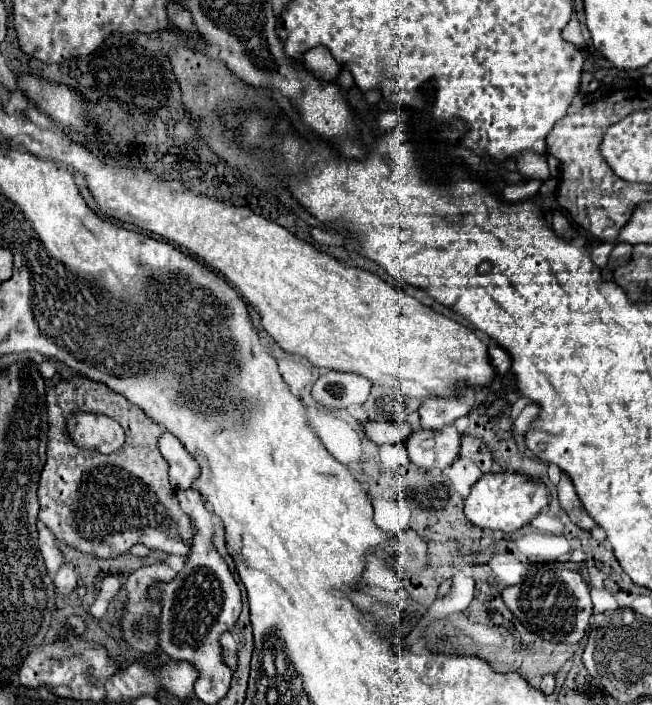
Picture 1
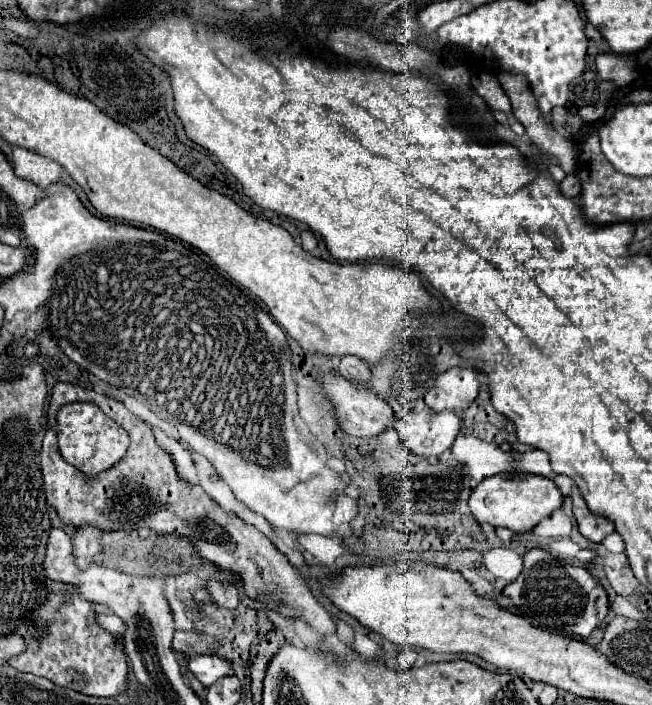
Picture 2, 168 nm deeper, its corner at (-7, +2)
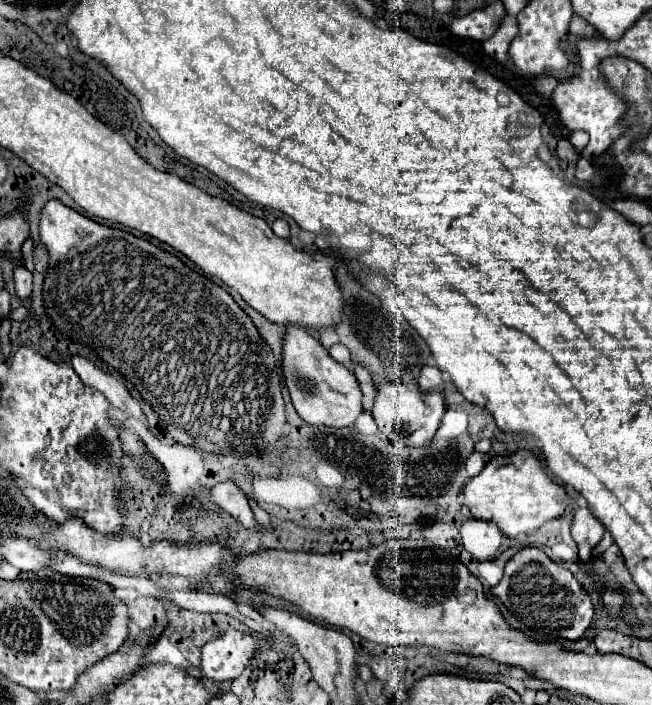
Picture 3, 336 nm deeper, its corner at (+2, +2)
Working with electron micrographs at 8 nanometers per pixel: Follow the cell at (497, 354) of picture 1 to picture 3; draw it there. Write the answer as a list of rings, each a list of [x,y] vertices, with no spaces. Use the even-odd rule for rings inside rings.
[[[426,365],[422,367],[422,373],[420,373],[420,379],[418,379],[418,385],[420,385],[420,391],[422,393],[430,393],[430,391],[440,391],[444,387],[444,381],[442,381],[442,373],[438,367],[432,367],[432,365]]]

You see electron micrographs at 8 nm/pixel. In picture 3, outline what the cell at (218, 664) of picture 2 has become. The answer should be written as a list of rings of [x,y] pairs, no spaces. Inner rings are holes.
[[[228,631],[202,647],[200,671],[212,681],[230,681],[242,673],[256,647],[268,647],[268,641],[256,641],[240,631]]]

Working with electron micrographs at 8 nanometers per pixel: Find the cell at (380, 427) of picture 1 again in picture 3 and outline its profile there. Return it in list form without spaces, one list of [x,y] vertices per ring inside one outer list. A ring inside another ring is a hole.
[[[290,327],[286,333],[282,371],[298,415],[310,425],[328,425],[336,429],[352,427],[358,415],[364,411],[362,391],[354,373],[348,367],[336,363],[318,343],[318,339],[314,339],[302,327]]]

